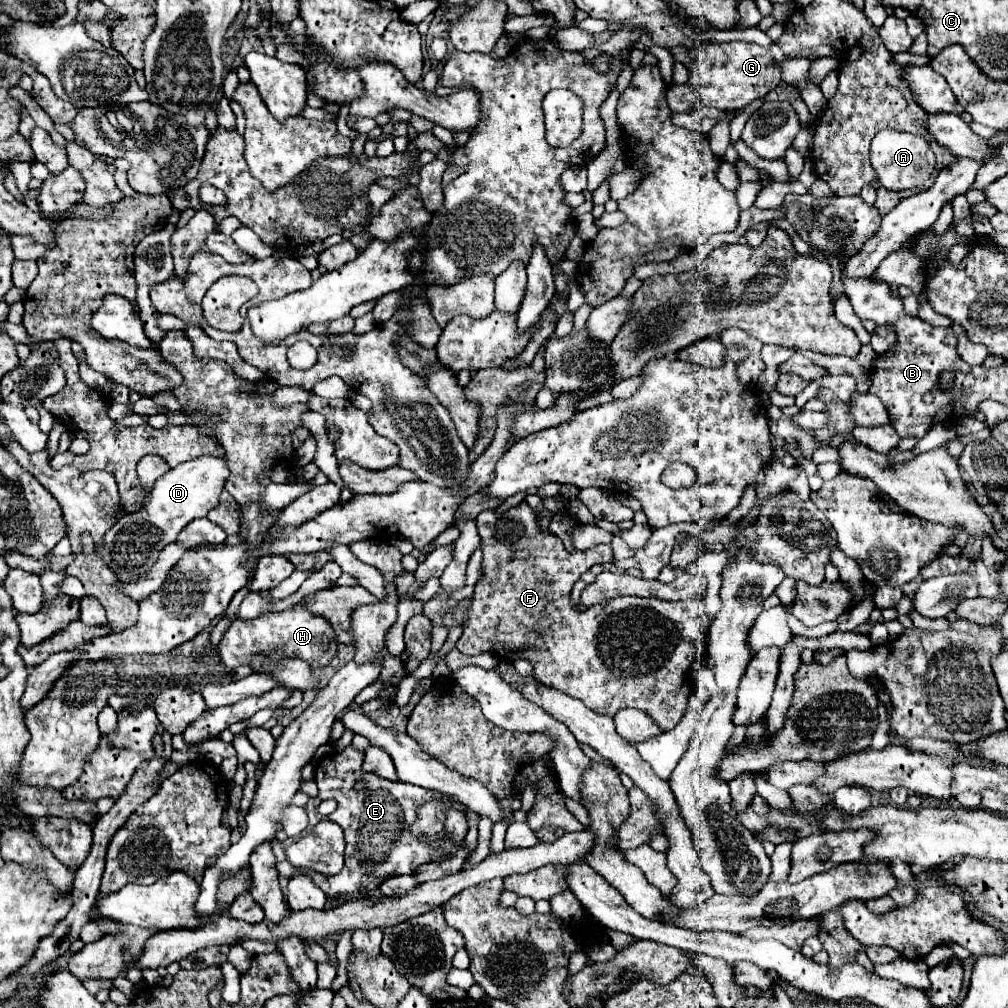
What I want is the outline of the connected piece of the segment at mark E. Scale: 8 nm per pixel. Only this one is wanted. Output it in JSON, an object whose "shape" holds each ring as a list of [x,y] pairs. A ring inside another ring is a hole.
{"shape":[[[352,745],[346,747],[342,753],[334,753],[322,759],[316,765],[314,779],[318,783],[318,797],[310,799],[306,805],[308,813],[308,827],[314,827],[322,815],[318,813],[318,805],[326,799],[334,799],[338,809],[328,817],[330,821],[338,823],[344,829],[346,837],[346,863],[338,875],[316,875],[318,887],[326,895],[360,895],[358,899],[380,899],[378,887],[382,881],[412,873],[416,865],[424,865],[428,861],[438,861],[440,849],[430,849],[430,837],[412,837],[410,823],[416,819],[416,807],[424,801],[440,799],[440,793],[422,789],[418,785],[408,785],[402,781],[388,781],[374,773],[362,771],[364,755],[358,753]],[[358,781],[366,781],[366,789],[362,793],[354,791]],[[312,803],[312,805],[310,805]],[[428,841],[428,845],[426,845]]]}

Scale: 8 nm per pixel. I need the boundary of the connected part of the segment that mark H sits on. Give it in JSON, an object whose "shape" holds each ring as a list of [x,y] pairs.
{"shape":[[[296,605],[284,613],[266,613],[250,621],[242,621],[242,619],[234,621],[222,639],[220,659],[228,669],[238,669],[242,665],[248,665],[248,661],[254,655],[276,653],[274,651],[276,647],[280,647],[278,655],[282,657],[286,655],[286,657],[304,659],[312,669],[322,669],[334,659],[338,651],[338,641],[332,625],[324,617],[314,615],[306,605]]]}

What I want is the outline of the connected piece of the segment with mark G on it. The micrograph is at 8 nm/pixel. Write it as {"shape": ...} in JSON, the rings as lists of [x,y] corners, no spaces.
{"shape":[[[742,41],[711,43],[702,55],[694,57],[690,81],[698,87],[702,105],[736,111],[776,89],[780,85],[780,69],[766,47]]]}

